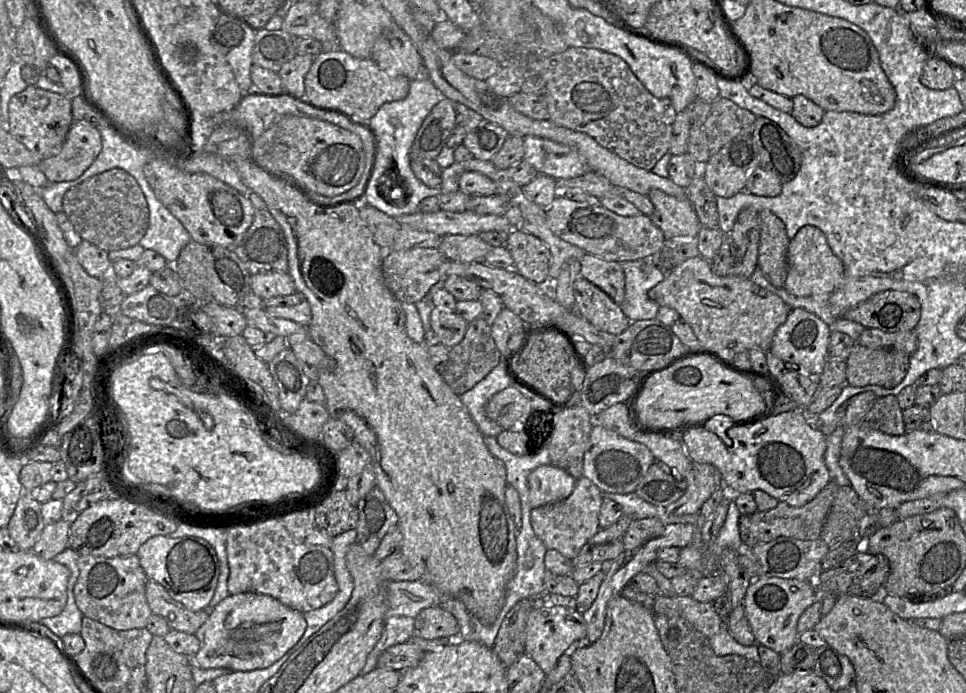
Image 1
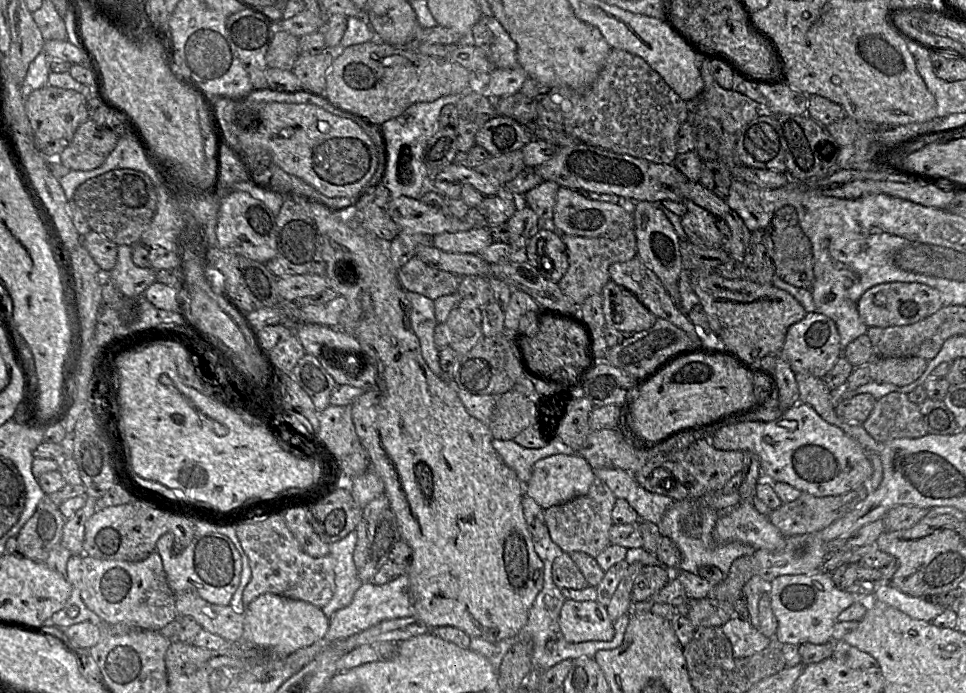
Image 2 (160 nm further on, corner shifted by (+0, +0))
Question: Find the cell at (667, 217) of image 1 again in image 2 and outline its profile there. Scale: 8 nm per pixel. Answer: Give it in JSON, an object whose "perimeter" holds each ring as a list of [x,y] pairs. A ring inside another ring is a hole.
{"perimeter":[[[690,200],[682,202],[687,212],[681,217],[681,225],[690,243],[707,248],[722,248],[722,235],[716,226],[716,218]]]}

